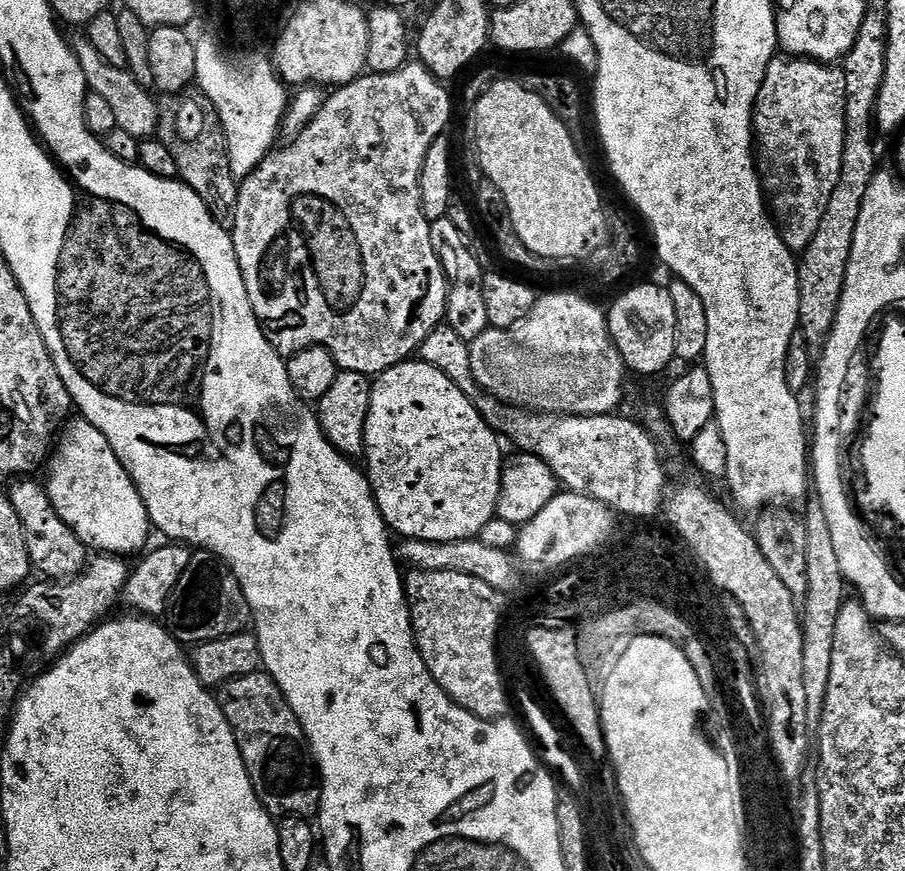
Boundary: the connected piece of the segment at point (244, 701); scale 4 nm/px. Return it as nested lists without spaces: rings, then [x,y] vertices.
[[[267,671],[251,672],[219,685],[218,699],[222,714],[226,714],[226,722],[230,722],[234,730],[238,750],[264,807],[276,818],[315,817],[320,806],[318,769],[290,702]]]

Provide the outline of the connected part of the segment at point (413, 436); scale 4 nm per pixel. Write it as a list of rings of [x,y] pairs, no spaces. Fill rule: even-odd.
[[[405,362],[394,366],[390,370],[380,373],[375,377],[372,385],[372,397],[370,398],[370,410],[366,418],[366,434],[364,435],[364,456],[366,463],[366,475],[372,484],[372,493],[384,523],[388,525],[397,537],[409,540],[429,540],[430,542],[454,542],[455,540],[471,540],[479,537],[482,526],[493,520],[496,507],[500,501],[500,483],[502,482],[502,470],[504,469],[505,457],[500,456],[500,444],[497,433],[480,417],[473,397],[467,396],[454,381],[442,374],[432,364],[423,362]]]

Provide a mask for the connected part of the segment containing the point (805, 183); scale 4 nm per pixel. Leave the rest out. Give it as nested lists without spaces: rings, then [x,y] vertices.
[[[773,58],[758,90],[752,111],[752,134],[756,171],[764,189],[767,211],[782,242],[793,254],[802,254],[818,231],[827,203],[842,174],[843,150],[847,138],[847,92],[844,69],[803,58]]]

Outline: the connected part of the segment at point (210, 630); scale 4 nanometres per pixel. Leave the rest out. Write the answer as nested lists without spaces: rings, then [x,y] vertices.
[[[196,550],[190,558],[190,566],[186,566],[182,578],[178,578],[166,620],[172,635],[181,645],[195,646],[245,631],[250,624],[250,613],[246,594],[232,569],[219,556]]]

